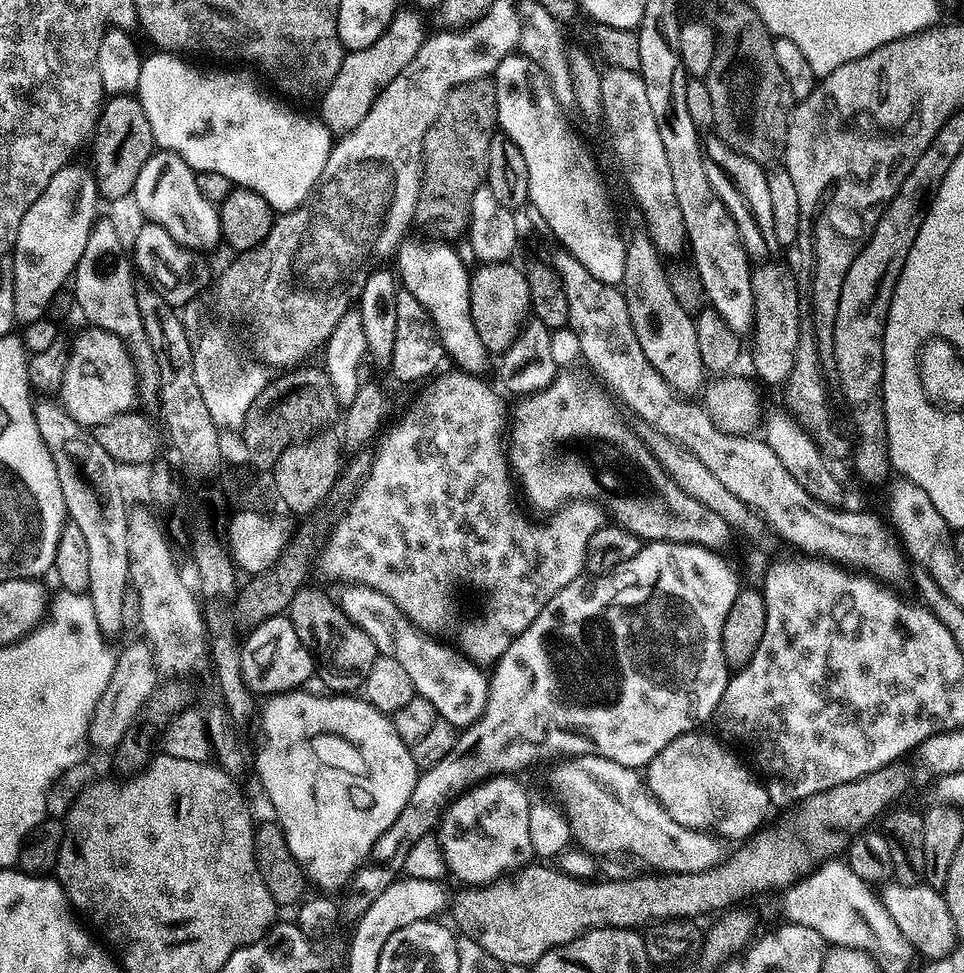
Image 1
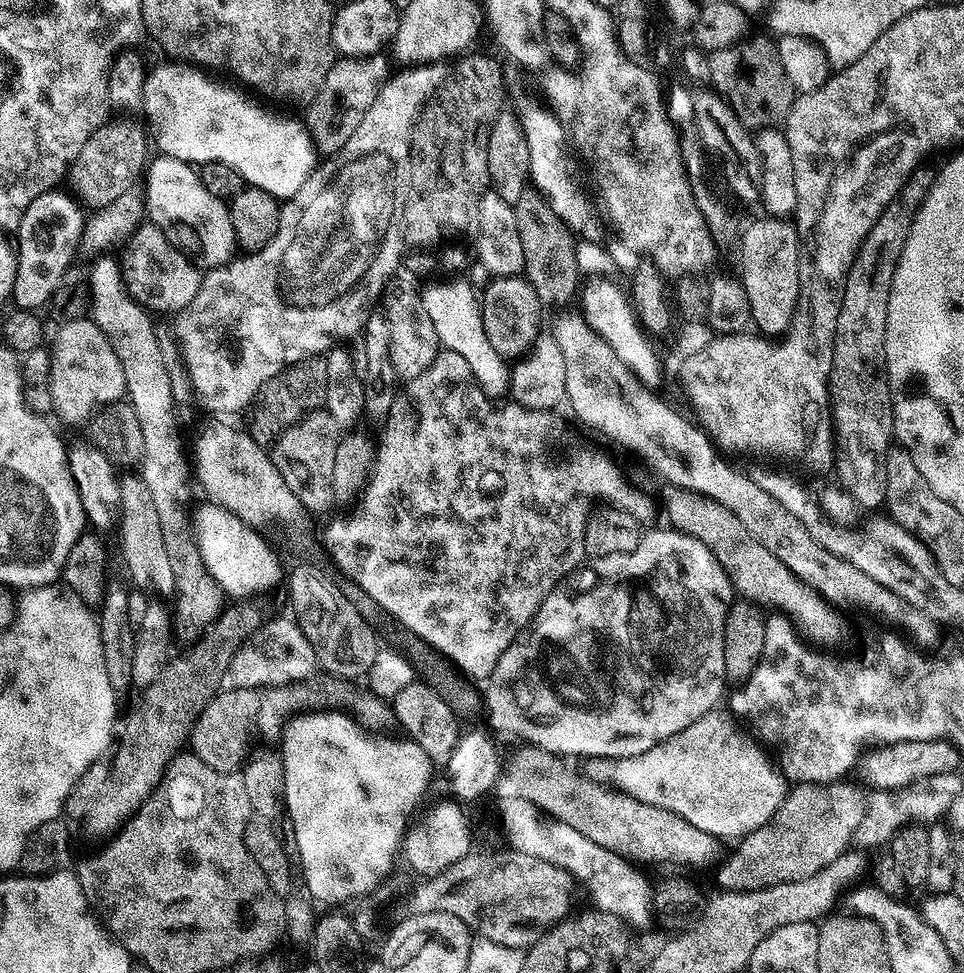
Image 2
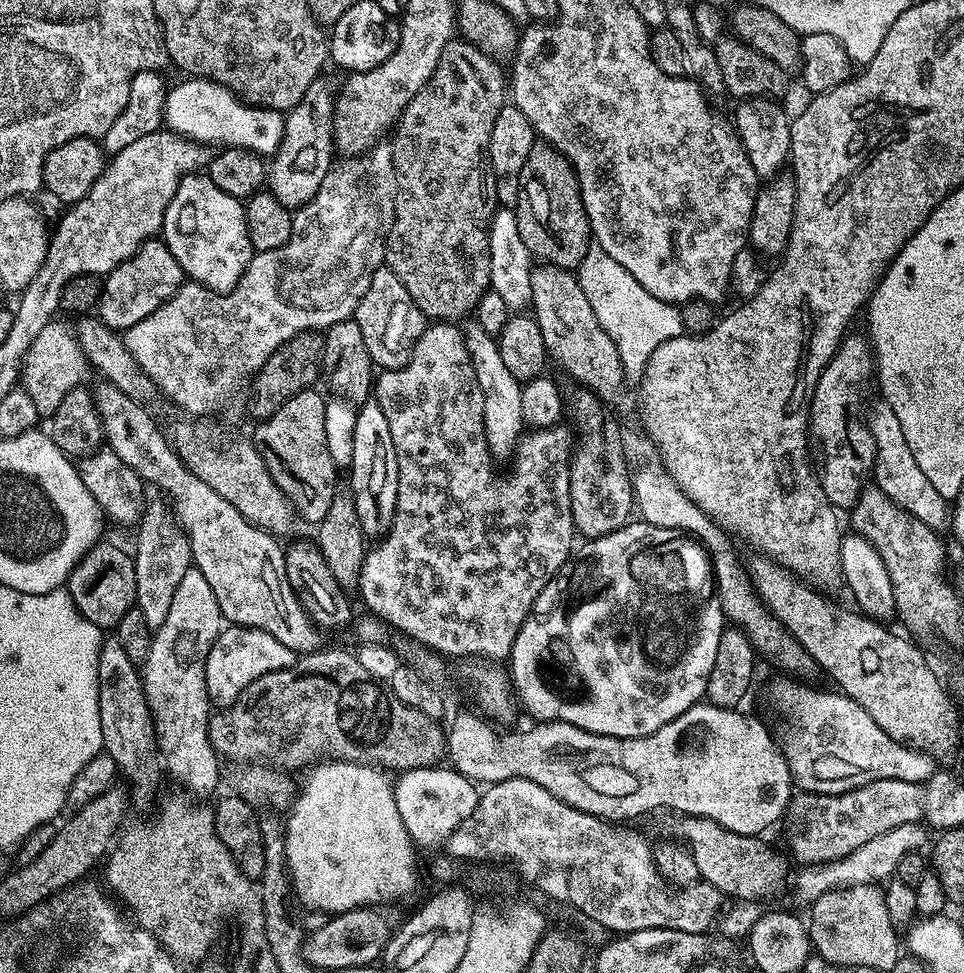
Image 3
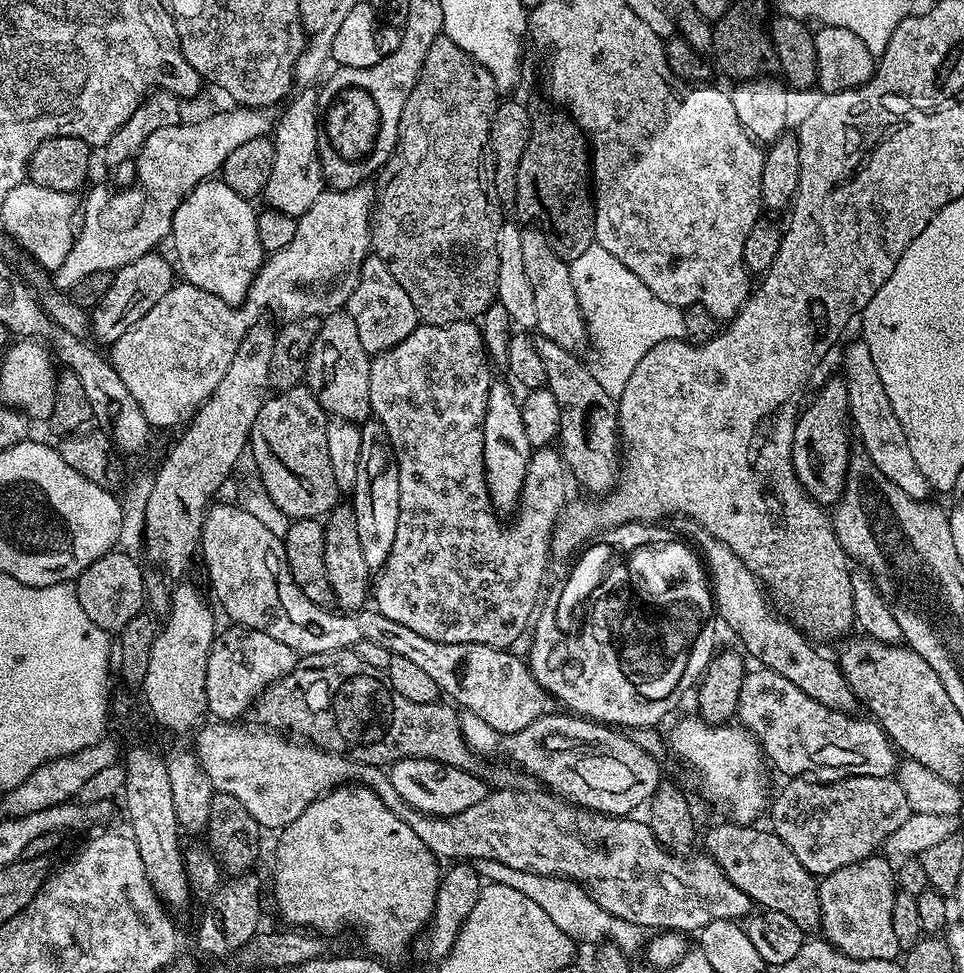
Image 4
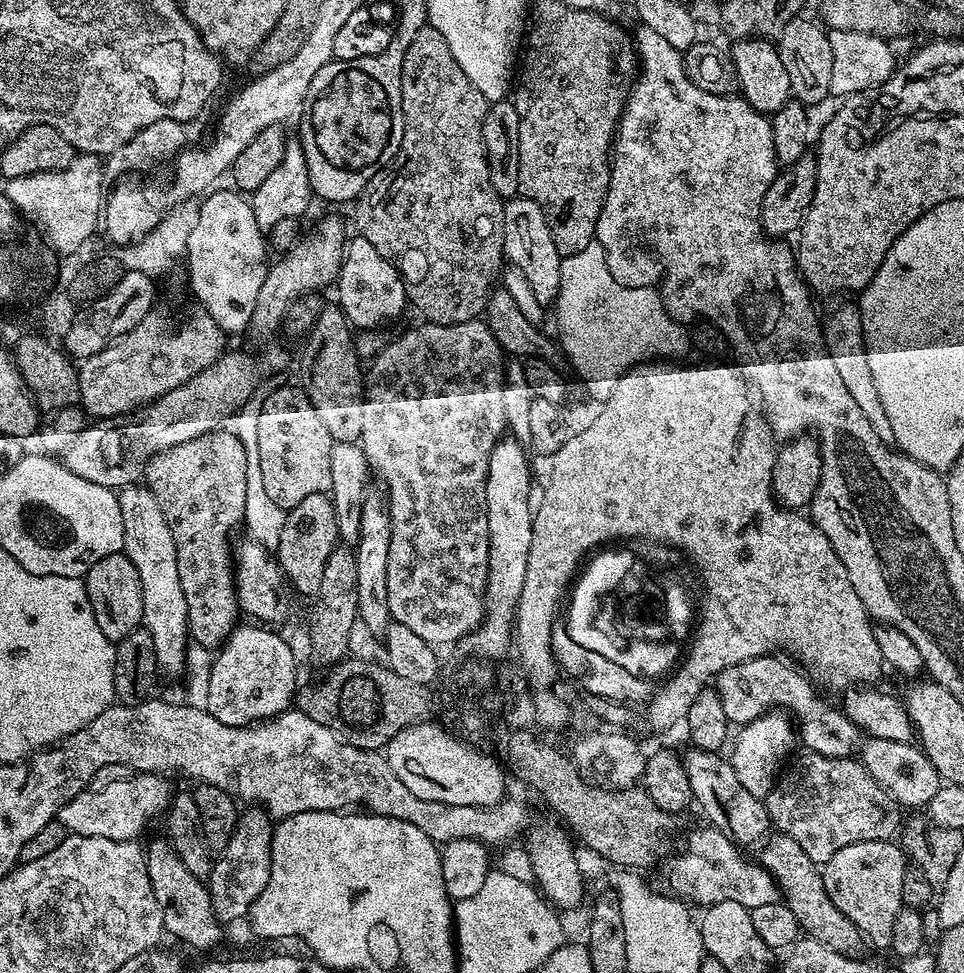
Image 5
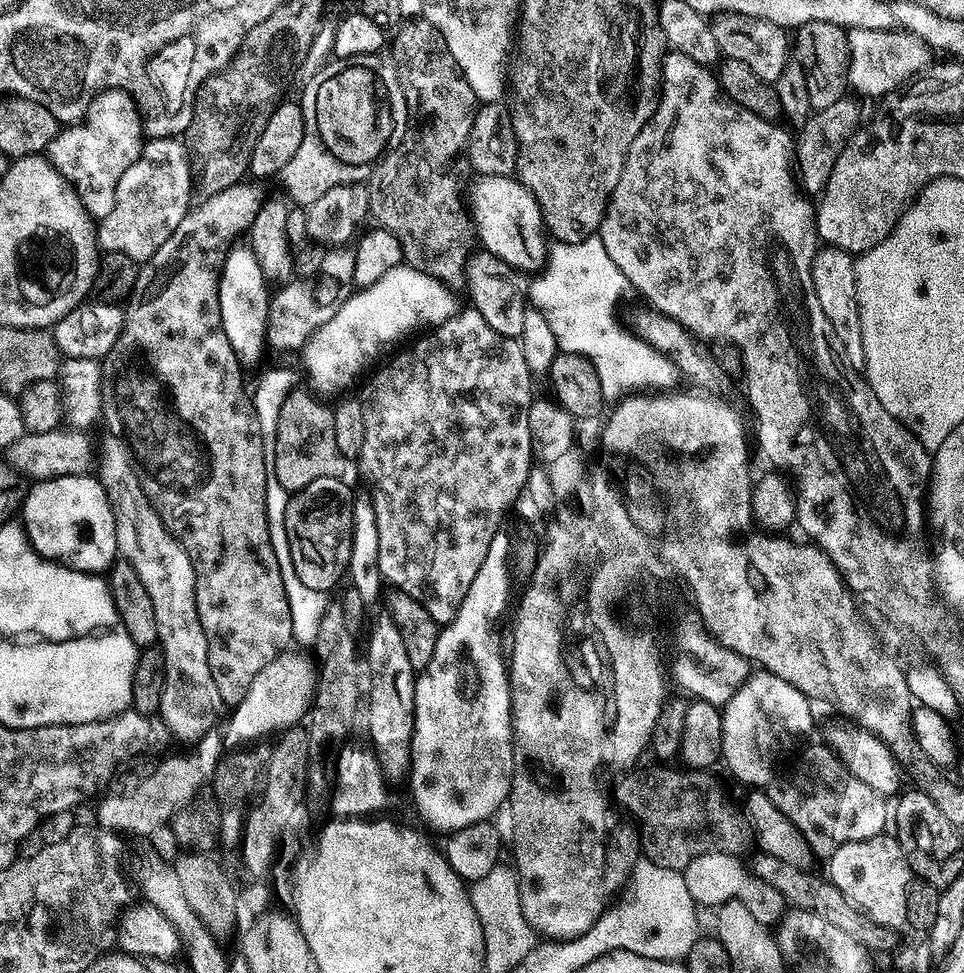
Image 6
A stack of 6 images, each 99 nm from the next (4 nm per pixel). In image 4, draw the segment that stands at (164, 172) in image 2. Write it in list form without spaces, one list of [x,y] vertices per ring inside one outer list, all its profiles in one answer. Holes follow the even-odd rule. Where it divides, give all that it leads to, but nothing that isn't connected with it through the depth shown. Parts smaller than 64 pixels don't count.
[[[219,178],[203,180],[198,186],[194,186],[194,190],[186,194],[178,210],[174,210],[172,219],[170,245],[172,244],[173,250],[176,251],[175,263],[178,265],[179,275],[181,272],[184,275],[181,277],[187,283],[206,290],[206,294],[214,294],[214,298],[222,298],[222,302],[233,306],[243,304],[258,270],[266,259],[262,242],[258,242],[256,214],[257,209],[253,201],[234,194],[234,190],[230,190],[230,186],[226,186]]]

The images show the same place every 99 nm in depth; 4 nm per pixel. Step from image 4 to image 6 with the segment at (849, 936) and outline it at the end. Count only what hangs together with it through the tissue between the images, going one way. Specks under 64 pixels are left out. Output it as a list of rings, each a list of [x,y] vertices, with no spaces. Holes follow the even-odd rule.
[[[883,834],[862,841],[846,842],[827,857],[826,864],[828,883],[838,886],[838,890],[842,890],[844,897],[861,914],[883,928],[900,930],[900,927],[903,929],[907,925],[906,890],[914,875],[895,835]]]

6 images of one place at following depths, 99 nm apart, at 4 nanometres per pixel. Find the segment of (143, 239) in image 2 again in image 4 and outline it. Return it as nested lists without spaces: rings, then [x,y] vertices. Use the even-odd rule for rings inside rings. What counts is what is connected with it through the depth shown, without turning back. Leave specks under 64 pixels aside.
[[[156,250],[147,252],[142,254],[142,258],[116,269],[112,273],[110,290],[106,290],[106,298],[98,301],[90,312],[91,335],[93,337],[96,335],[104,346],[111,346],[119,336],[126,334],[126,330],[130,330],[130,326],[134,326],[134,322],[138,322],[138,318],[142,318],[142,314],[146,314],[146,310],[151,310],[158,303],[158,298],[162,298],[162,294],[166,294],[166,290],[172,288],[174,283],[173,265],[170,260],[170,265],[168,265],[167,258],[159,256],[160,254]]]

